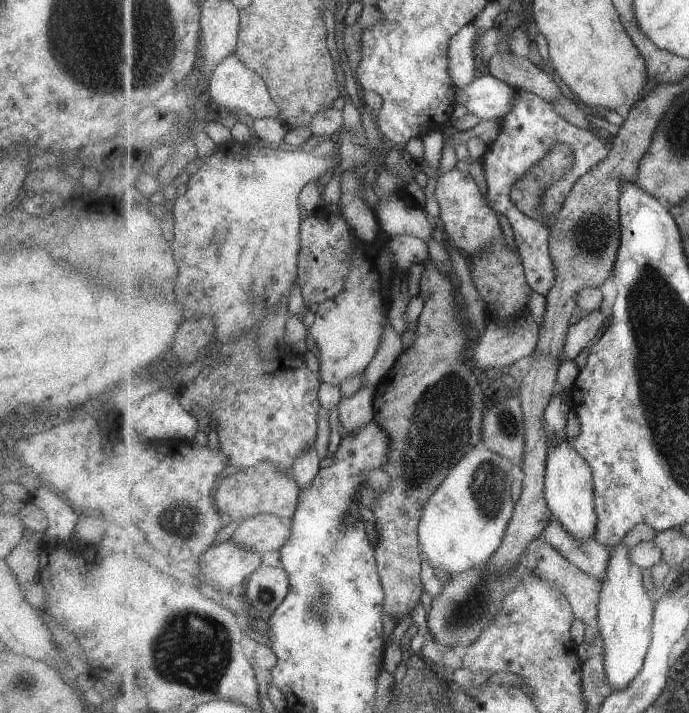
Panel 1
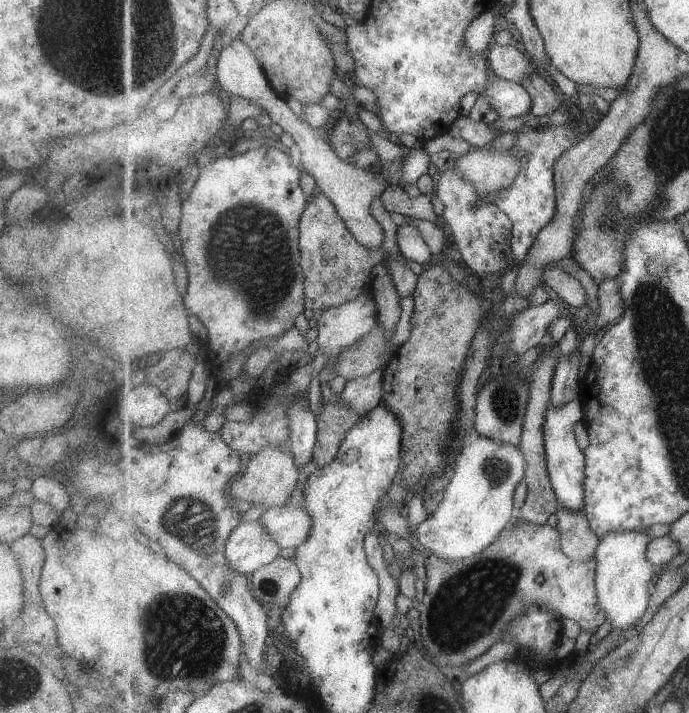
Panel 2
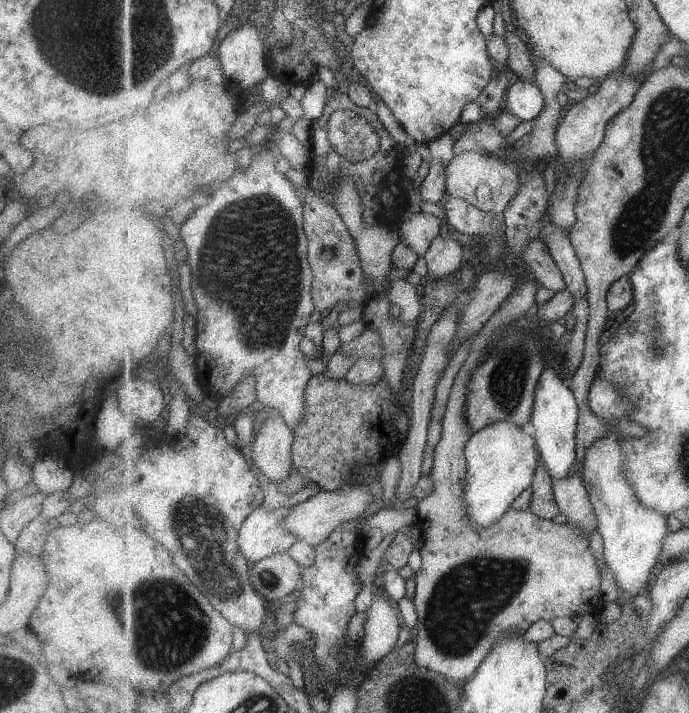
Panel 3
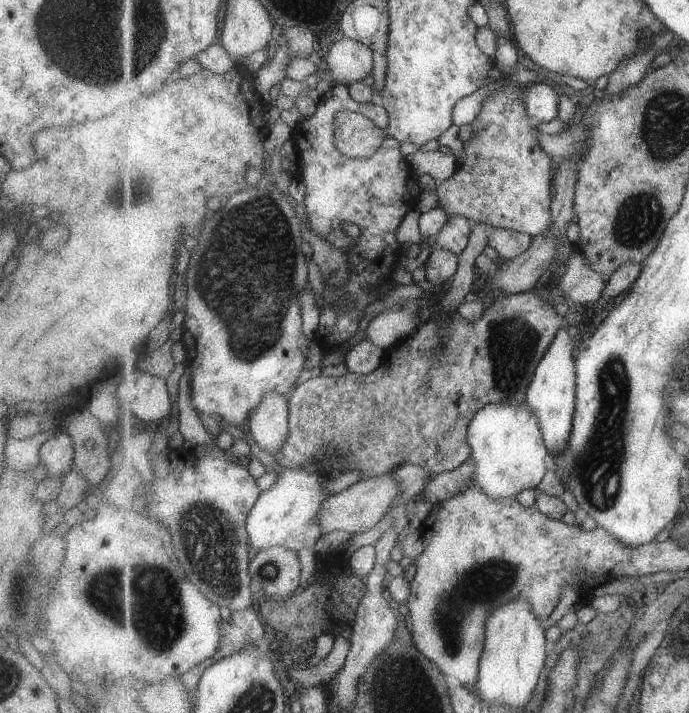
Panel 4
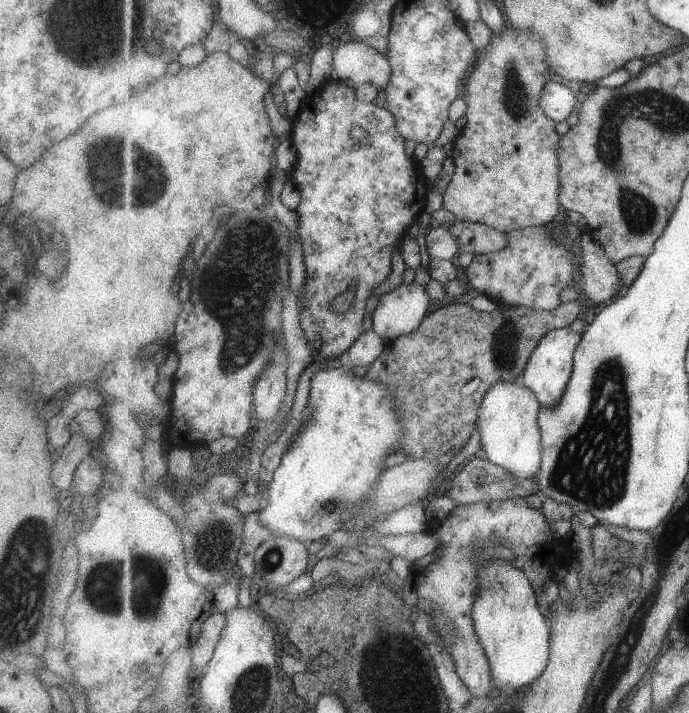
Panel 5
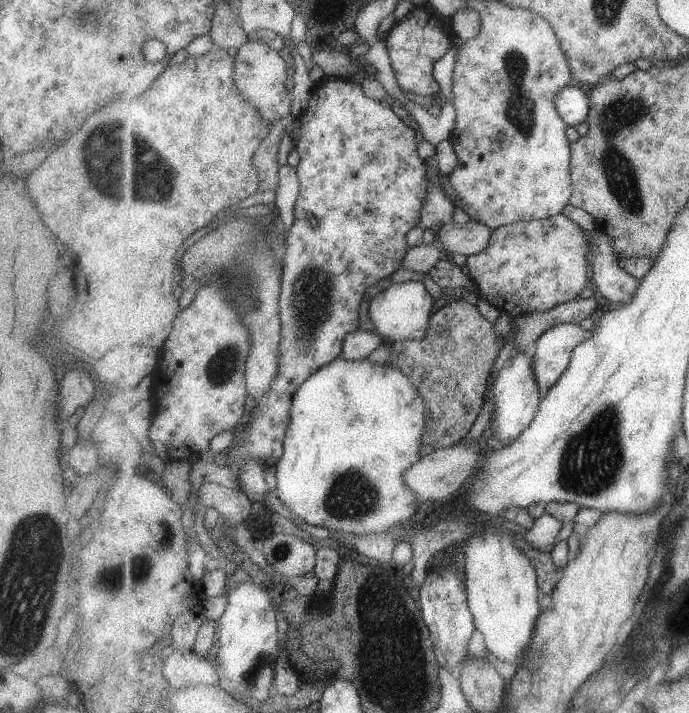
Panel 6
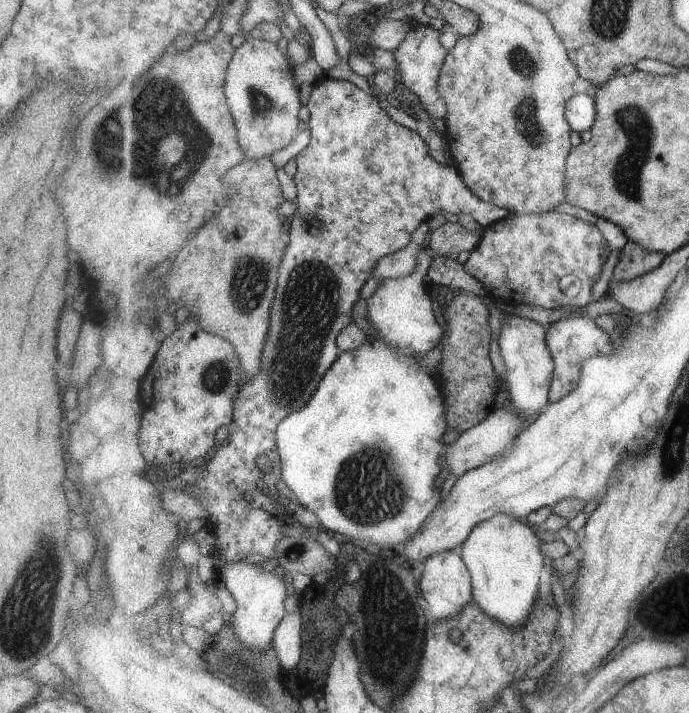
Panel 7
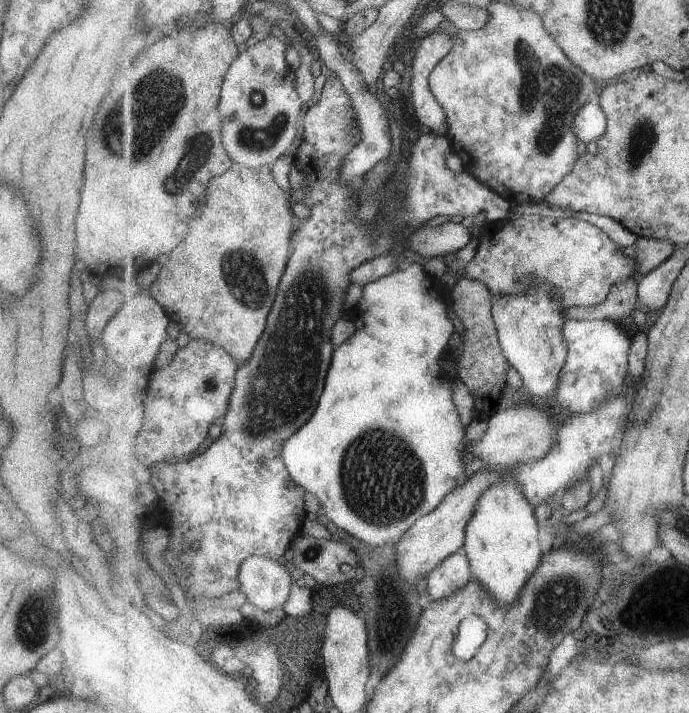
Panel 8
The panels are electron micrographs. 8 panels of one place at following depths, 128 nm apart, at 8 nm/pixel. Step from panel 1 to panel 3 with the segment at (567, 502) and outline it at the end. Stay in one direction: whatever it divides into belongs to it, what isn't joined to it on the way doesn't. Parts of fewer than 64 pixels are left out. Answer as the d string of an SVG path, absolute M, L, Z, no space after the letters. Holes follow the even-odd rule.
M553 368L543 371L535 396L533 414L531 414L530 428L536 436L543 462L550 469L555 480L569 478L577 464L577 420L581 408L575 400L575 394L569 386L569 379L562 379L559 372Z

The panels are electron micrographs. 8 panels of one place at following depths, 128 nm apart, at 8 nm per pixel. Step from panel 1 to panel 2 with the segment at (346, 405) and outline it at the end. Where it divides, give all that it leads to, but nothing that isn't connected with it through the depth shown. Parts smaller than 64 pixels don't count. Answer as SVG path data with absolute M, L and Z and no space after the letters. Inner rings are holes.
M379 369L367 376L349 380L341 392L341 400L347 408L365 415L383 403L383 377L384 371Z

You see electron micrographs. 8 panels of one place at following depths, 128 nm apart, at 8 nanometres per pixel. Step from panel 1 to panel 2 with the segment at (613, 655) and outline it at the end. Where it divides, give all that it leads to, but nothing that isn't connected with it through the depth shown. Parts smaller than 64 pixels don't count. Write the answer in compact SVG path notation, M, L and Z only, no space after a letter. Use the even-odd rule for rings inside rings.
M639 530L627 532L609 532L601 540L596 552L599 562L596 574L596 587L599 594L599 604L605 610L605 617L611 622L611 628L631 628L635 626L649 608L649 586L653 578L653 562L647 558L647 548L653 537Z

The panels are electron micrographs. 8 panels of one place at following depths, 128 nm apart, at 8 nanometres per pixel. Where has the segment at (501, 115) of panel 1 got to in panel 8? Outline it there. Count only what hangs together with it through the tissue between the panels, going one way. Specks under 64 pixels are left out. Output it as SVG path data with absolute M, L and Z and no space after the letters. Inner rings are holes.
M596 100L587 102L575 114L575 122L573 122L575 134L584 144L599 142L599 138L603 138L603 134L607 132L607 125L607 116Z

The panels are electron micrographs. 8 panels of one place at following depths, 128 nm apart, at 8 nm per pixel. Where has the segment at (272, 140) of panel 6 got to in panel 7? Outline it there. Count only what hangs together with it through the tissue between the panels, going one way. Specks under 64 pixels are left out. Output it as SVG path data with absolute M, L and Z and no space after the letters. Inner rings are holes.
M263 156L257 160L245 159L235 168L231 168L230 172L223 176L223 182L237 186L239 192L219 214L211 217L209 222L201 227L199 234L193 232L191 240L185 243L185 248L177 256L169 276L165 276L167 282L159 282L167 289L171 306L187 308L190 316L197 318L199 326L205 332L222 336L227 342L235 345L241 358L245 379L261 372L261 356L271 328L271 312L276 298L280 266L288 245L288 238L284 238L283 234L289 226L289 220L277 212L286 200L278 170L271 156Z

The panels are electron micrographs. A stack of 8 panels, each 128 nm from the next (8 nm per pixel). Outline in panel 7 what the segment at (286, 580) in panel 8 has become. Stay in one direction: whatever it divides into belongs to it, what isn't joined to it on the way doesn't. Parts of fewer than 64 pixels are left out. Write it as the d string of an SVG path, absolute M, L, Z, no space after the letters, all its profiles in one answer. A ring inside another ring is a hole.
M241 561L227 562L218 575L237 602L237 610L232 612L230 623L235 636L239 638L245 648L253 650L257 654L265 654L269 650L269 646L273 644L277 626L287 615L286 598L288 595L287 586L281 580L283 574L280 574L279 569L267 571L261 564Z

